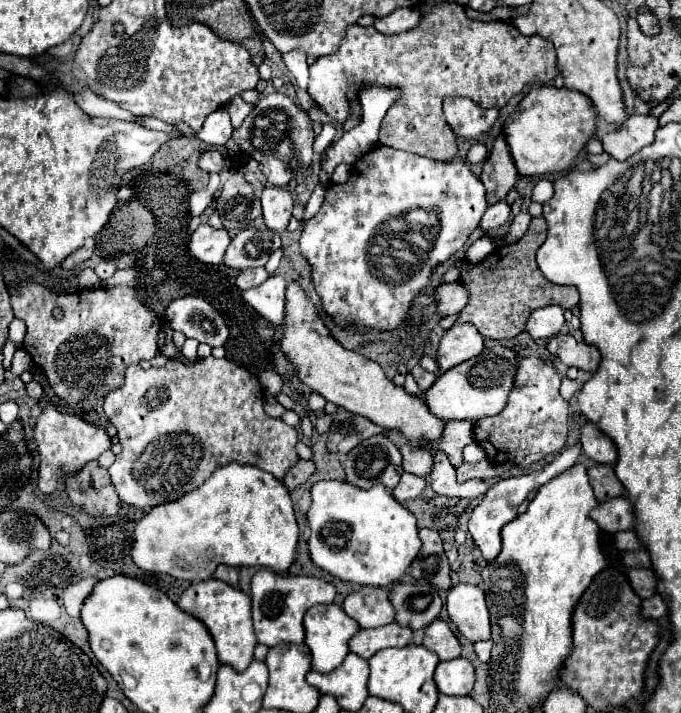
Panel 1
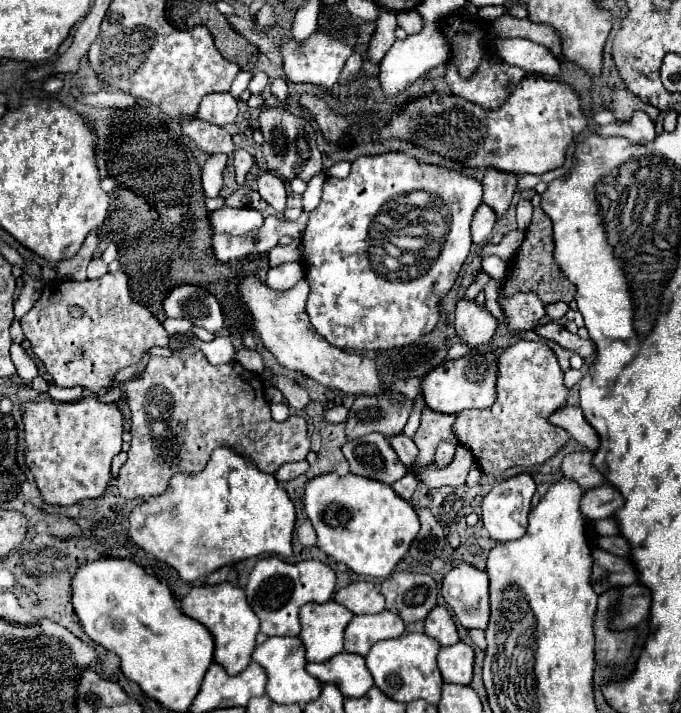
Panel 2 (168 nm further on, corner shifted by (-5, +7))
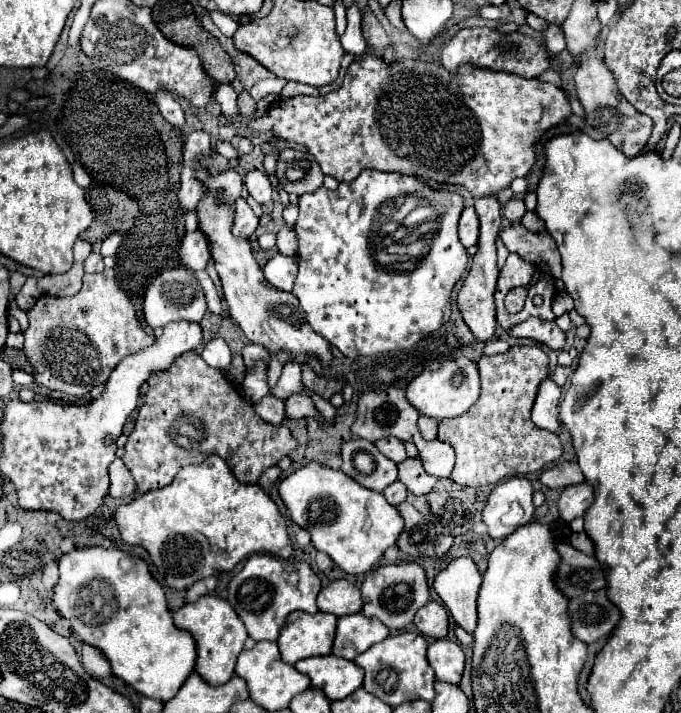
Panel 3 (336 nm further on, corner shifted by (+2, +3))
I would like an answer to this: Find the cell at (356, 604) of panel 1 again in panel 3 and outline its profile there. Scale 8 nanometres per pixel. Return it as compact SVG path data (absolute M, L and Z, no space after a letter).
M335 580L319 592L317 606L321 612L329 612L335 616L357 614L363 608L361 590L349 580Z

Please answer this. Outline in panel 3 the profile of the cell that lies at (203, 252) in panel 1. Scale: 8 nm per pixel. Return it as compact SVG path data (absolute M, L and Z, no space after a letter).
M237 198L233 204L233 226L231 226L233 236L251 238L257 230L257 224L259 224L259 218L253 214L249 204L243 198Z

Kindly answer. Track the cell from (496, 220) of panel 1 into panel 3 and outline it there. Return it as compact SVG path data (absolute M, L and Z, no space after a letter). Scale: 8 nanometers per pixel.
M465 208L459 220L459 240L465 248L477 246L479 242L479 220L475 208Z

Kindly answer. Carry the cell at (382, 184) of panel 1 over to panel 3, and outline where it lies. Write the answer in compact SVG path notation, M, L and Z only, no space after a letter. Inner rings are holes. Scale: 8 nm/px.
M361 170L361 174L353 182L341 182L337 190L327 190L325 186L317 188L299 198L299 218L295 224L295 234L299 240L299 274L293 286L293 294L299 298L303 312L311 328L329 340L331 346L339 348L347 358L373 356L389 350L411 348L423 336L439 330L441 324L449 320L451 314L451 292L467 266L467 250L459 242L457 222L465 208L463 196L457 192L449 192L445 188L429 188L421 184L417 178L397 172L379 172L379 170ZM417 194L437 210L441 216L439 232L431 240L431 244L407 246L391 240L389 234L383 234L383 218L381 206L389 200L399 200L403 196Z

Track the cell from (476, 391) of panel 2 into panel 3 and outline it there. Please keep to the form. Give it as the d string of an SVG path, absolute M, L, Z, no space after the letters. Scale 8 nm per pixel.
M467 358L433 364L425 368L417 378L411 380L407 386L407 400L419 410L423 416L431 416L437 420L443 418L455 418L461 412L467 412L481 396L481 384L479 384L479 368L475 362Z

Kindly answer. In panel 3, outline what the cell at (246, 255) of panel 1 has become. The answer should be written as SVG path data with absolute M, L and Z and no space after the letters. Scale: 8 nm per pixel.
M201 230L185 234L179 256L181 256L181 264L185 268L189 268L189 270L205 270L207 262L211 260L209 238Z

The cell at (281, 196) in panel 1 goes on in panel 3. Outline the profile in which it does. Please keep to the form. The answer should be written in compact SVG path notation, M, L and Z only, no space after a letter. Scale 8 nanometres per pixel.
M261 170L247 172L247 184L245 186L247 186L249 194L255 198L255 202L259 202L259 204L269 204L271 202L273 188L271 188L265 172L261 172Z

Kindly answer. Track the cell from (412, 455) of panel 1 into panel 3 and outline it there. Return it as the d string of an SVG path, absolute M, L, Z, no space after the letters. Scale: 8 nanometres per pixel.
M381 438L381 440L375 442L375 446L379 448L381 454L385 454L389 460L393 460L393 462L397 462L397 464L407 458L403 442L397 440L397 438Z

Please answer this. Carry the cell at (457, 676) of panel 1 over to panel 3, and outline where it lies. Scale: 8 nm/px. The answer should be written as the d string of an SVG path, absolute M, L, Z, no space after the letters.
M435 640L429 644L427 650L427 660L431 668L435 670L435 678L439 682L449 682L449 684L459 684L461 674L463 674L463 650L457 642L451 640Z

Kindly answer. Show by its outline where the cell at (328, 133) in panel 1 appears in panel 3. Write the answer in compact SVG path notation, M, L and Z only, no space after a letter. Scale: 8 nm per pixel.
M357 6L347 8L347 30L341 36L341 44L351 56L363 56L367 52L367 42L361 32L361 12Z

